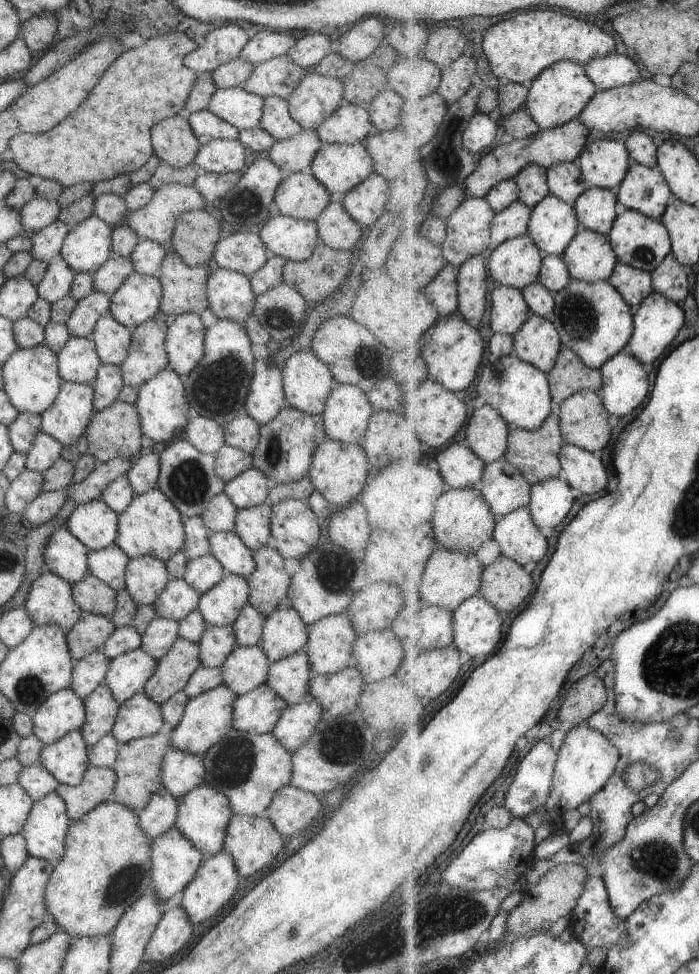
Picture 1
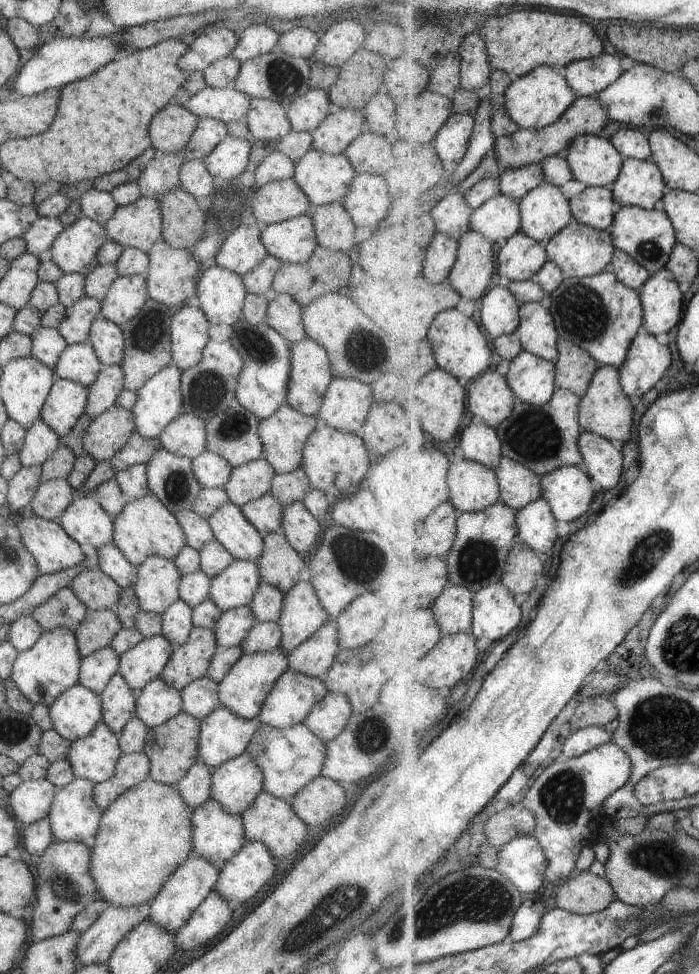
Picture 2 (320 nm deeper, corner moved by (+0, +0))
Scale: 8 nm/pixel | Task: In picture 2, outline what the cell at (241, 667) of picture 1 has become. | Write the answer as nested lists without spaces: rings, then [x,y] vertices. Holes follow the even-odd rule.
[[[255,621],[239,646],[245,654],[262,653],[279,645],[280,638],[277,621]]]

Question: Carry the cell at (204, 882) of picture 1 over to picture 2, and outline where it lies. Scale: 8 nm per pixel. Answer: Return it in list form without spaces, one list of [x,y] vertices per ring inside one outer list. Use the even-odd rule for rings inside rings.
[[[247,841],[231,858],[228,858],[221,866],[220,873],[217,877],[214,891],[224,898],[231,910],[239,908],[245,900],[249,900],[251,896],[255,896],[261,886],[265,882],[269,882],[269,878],[275,872],[276,861],[270,853],[270,850],[259,841]]]

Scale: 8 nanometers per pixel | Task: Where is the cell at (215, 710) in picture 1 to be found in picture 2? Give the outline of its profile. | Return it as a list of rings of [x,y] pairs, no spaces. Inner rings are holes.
[[[279,645],[262,653],[243,653],[218,682],[218,706],[226,706],[241,718],[255,718],[275,681],[288,669],[287,654]]]

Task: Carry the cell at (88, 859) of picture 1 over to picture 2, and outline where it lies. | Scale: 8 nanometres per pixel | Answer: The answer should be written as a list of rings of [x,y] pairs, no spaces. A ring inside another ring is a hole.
[[[149,777],[138,782],[135,786],[127,789],[123,794],[120,794],[105,810],[101,813],[99,828],[95,833],[94,841],[89,846],[91,849],[90,858],[90,875],[94,880],[96,889],[98,890],[98,898],[103,899],[108,906],[116,907],[128,907],[131,905],[136,905],[139,903],[149,902],[158,892],[163,883],[170,877],[170,874],[186,860],[187,857],[192,856],[192,846],[191,846],[191,833],[192,824],[190,821],[190,816],[192,815],[192,808],[189,808],[180,797],[180,794],[175,790],[173,785],[166,785],[163,783],[155,782]]]

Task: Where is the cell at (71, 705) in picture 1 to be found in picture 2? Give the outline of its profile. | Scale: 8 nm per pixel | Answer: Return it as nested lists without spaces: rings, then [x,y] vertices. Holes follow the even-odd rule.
[[[79,683],[64,690],[47,708],[53,730],[69,742],[89,734],[102,720],[98,695]]]

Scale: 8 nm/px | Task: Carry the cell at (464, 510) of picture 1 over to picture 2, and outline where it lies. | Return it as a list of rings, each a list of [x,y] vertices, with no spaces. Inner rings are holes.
[[[465,456],[450,465],[448,484],[451,493],[449,501],[459,512],[482,511],[501,498],[497,470]]]

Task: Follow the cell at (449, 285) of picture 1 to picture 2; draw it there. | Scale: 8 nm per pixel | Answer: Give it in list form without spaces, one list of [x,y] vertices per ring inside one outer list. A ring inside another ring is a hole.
[[[439,231],[426,247],[423,275],[437,284],[447,280],[455,266],[459,245],[453,235]]]

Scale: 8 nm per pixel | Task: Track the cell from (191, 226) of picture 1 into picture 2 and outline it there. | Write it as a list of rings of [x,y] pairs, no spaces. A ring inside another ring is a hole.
[[[177,186],[157,200],[161,215],[160,239],[177,249],[189,250],[199,245],[207,214],[199,209],[196,198]]]

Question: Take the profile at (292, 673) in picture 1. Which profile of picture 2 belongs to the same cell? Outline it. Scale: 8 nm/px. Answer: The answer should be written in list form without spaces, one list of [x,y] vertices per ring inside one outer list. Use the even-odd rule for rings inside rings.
[[[328,619],[306,641],[288,652],[287,666],[292,671],[321,678],[338,651],[338,634],[334,622]]]

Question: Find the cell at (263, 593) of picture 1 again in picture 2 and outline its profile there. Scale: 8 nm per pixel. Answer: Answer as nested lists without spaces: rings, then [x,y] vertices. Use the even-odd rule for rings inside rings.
[[[281,533],[262,536],[262,551],[255,563],[260,582],[278,588],[282,594],[303,577],[303,560]]]

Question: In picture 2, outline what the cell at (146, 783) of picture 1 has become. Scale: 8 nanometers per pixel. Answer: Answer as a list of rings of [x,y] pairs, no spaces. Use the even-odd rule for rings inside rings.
[[[179,711],[174,717],[151,727],[146,734],[146,744],[142,751],[150,762],[148,776],[151,780],[166,785],[174,785],[185,776],[190,766],[198,760],[199,721],[186,712]]]

